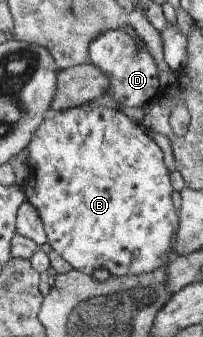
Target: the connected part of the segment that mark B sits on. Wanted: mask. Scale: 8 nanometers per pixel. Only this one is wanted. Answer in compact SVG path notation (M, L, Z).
M91 100L63 111L50 111L44 122L37 126L36 133L33 134L33 138L29 140L29 144L26 146L26 151L26 164L30 172L25 184L28 191L27 201L38 209L49 246L51 246L53 252L69 262L73 269L92 275L95 270L105 268L114 277L124 277L153 273L154 270L168 264L170 254L167 254L167 252L171 253L174 248L180 218L177 218L177 212L175 212L173 202L171 202L171 190L173 188L169 184L169 170L163 162L163 150L149 138L149 134L139 124L135 124L123 112L119 112L119 108L109 108L109 106L99 104L98 101Z

